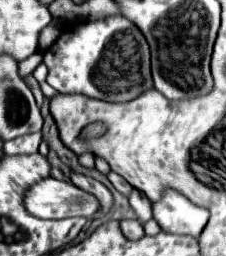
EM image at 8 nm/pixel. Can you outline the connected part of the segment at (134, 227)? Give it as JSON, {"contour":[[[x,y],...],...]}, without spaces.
{"contour":[[[120,221],[120,229],[126,239],[140,239],[144,235],[140,221]]]}

